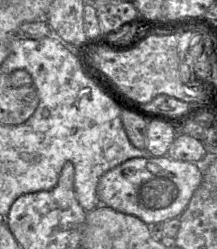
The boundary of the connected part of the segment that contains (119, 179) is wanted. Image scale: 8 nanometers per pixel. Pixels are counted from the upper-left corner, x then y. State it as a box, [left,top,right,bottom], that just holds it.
[97,155,201,224]

